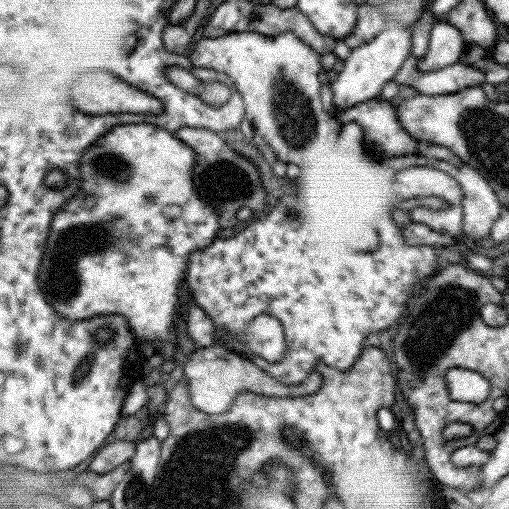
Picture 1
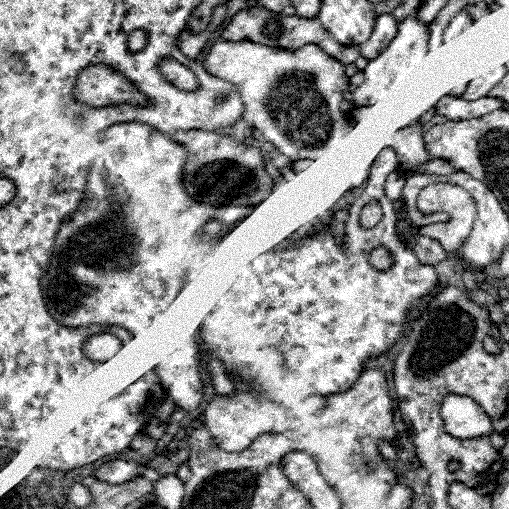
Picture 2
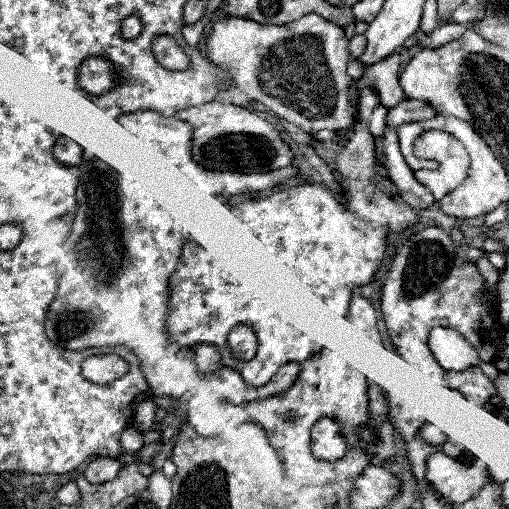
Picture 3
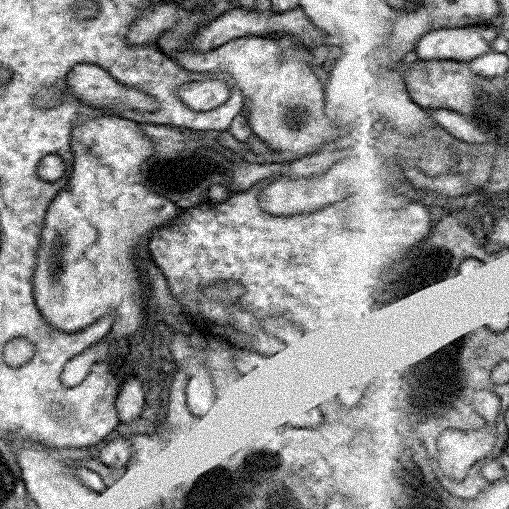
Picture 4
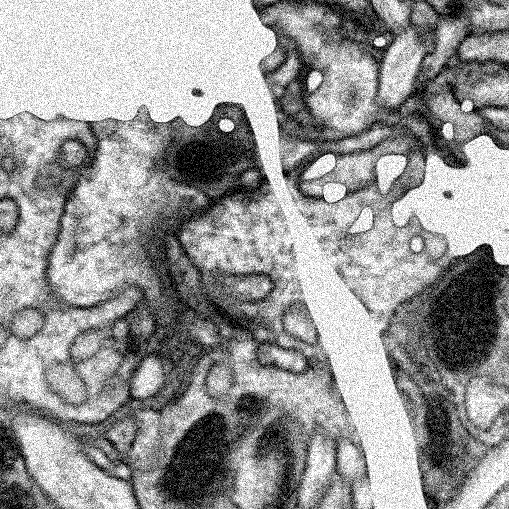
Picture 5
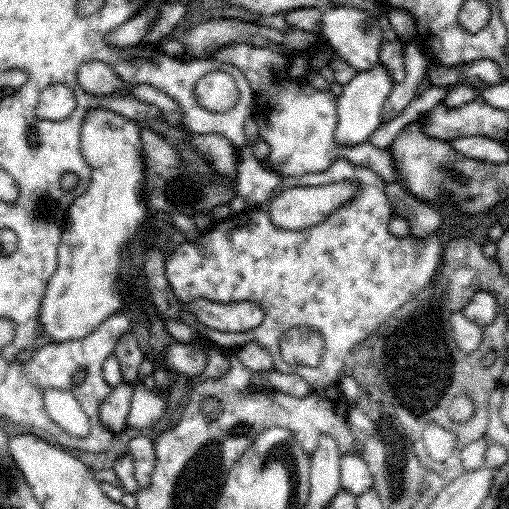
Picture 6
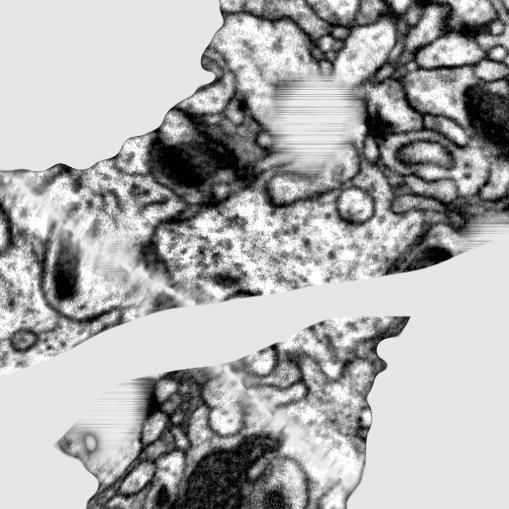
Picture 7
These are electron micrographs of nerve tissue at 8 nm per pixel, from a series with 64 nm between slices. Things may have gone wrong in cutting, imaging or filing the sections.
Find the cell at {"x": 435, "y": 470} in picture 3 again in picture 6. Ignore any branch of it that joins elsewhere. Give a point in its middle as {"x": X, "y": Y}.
{"x": 473, "y": 456}

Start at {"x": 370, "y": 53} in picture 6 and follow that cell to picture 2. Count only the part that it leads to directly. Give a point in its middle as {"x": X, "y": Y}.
{"x": 347, "y": 15}

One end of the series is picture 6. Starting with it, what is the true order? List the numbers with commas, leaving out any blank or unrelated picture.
6, 5, 4, 7, 1, 2, 3

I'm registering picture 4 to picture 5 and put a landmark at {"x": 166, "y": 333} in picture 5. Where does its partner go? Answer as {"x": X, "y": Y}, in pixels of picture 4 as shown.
{"x": 139, "y": 352}

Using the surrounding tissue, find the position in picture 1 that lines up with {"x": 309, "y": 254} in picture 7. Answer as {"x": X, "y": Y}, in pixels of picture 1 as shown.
{"x": 320, "y": 277}

